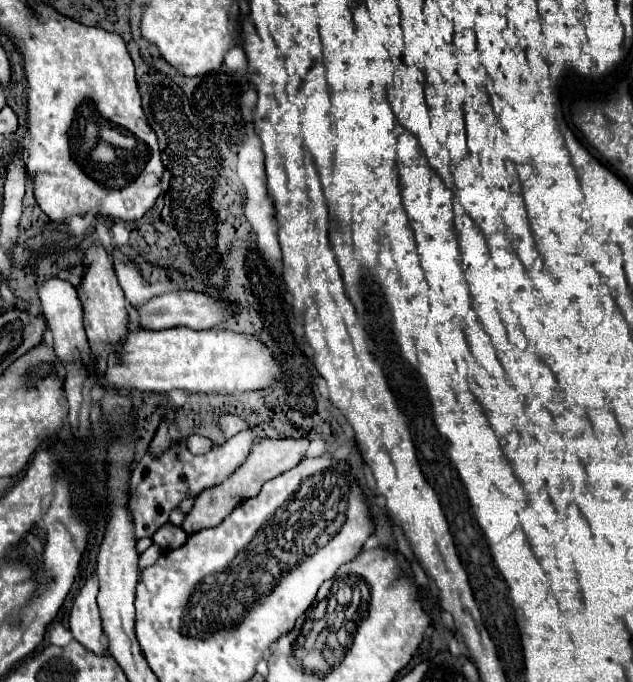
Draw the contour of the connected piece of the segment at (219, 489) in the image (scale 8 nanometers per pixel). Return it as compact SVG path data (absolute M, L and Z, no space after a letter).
M291 438L257 440L253 444L253 448L249 450L249 456L245 458L245 462L223 484L219 484L215 488L207 488L201 492L201 496L195 498L195 504L193 504L191 512L187 514L181 528L187 534L193 534L193 532L199 532L203 528L213 528L213 526L221 524L225 520L225 516L229 516L229 512L233 512L233 508L237 508L237 504L243 504L247 498L257 496L257 492L261 490L261 486L269 478L275 478L281 472L297 466L303 452L307 450L307 446L309 446L309 440L291 440Z

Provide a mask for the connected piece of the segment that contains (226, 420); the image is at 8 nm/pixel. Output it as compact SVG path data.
M223 416L223 418L219 420L219 426L221 426L225 438L231 438L231 436L235 436L237 432L241 432L241 430L247 428L247 424L245 424L241 418L237 418L237 416Z

